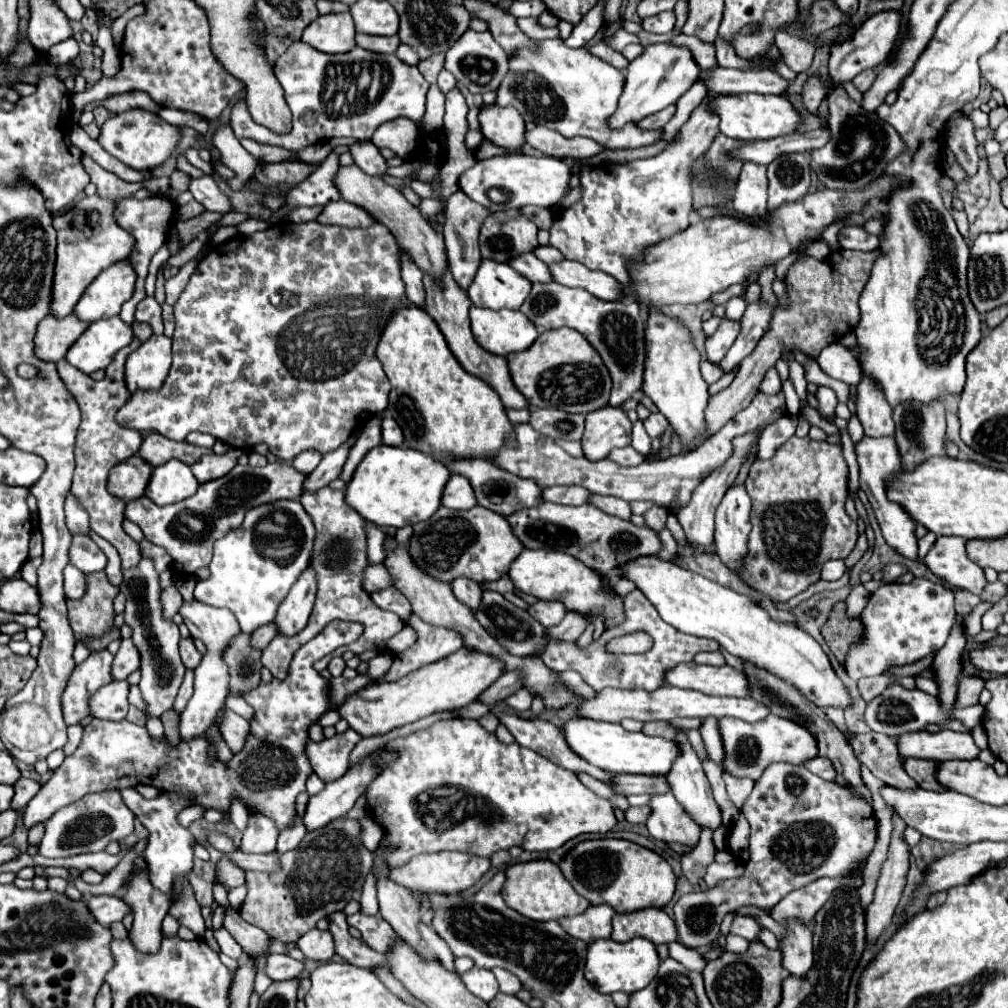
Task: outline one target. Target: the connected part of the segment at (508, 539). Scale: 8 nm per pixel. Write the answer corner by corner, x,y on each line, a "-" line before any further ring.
475,505
467,511
439,507
437,513
427,521
415,523
413,537
409,541
409,551
415,563
425,573
431,573
431,577
435,577
437,581
451,583
455,577
465,575
475,579
477,583
487,583
497,581
509,571
511,561
519,557
523,545
515,537
505,517
481,505

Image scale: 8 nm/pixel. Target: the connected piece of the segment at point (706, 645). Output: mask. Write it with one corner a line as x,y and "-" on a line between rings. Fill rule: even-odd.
637,589
627,593
625,597
625,605
627,605
627,621
621,623
617,629
607,629
599,641
591,643
585,649
579,649
575,643
551,643
547,647
547,651
541,655
543,663
553,669
553,671
567,671
573,669
577,671
587,685
591,685
595,691
605,689
605,687
619,687
619,689
657,689
663,685
663,673
665,669
671,669
679,663
689,663
693,661
693,657
701,651
719,651
719,645
715,645
715,641
707,641
701,637
691,637
687,633
679,633
675,627
667,625
657,609
651,605
651,601
647,601
647,597
643,597
-
635,631
643,631
647,635
651,635
653,639
653,647
647,653
639,653
639,655
613,655
605,649
607,641
615,639
615,637
623,637
627,633
635,633

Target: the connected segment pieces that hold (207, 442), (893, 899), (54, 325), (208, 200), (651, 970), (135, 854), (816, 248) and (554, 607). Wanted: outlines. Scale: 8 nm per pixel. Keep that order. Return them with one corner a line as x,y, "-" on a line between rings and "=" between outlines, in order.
189,433
187,435
187,443
193,443
193,445
201,445
201,447
213,447
215,443
215,437
213,435
207,435
207,433
=
895,815
893,823
895,831
891,837
889,855
887,861
883,863
881,877
877,881
875,899
867,907
867,941
875,941
883,933
883,929
891,923
909,871
909,847
901,839
901,833
907,825
903,825
903,821
899,821
899,817
=
75,313
57,319
47,315
35,333
35,355
43,361
61,361
67,349
81,337
81,333
89,327
89,323
77,319
=
201,175
201,177
189,177
189,191
193,197
207,209
207,211
217,211
217,213
227,213
231,209
229,199
219,191
215,179
211,175
=
643,937
631,939
627,943
617,941
595,941
589,945
587,951
587,965
585,965
585,979
599,991
599,993
635,993
639,989
645,989
653,977
659,971
659,957
655,951
655,945
=
147,839
138,841
101,883
97,885
87,884
81,877
78,877
74,880
75,887
83,896
107,894
119,898
123,897
123,893
125,893
125,889
122,886
123,881
129,876
135,860
142,856
147,844
=
817,240
808,245
805,255
821,260
830,255
830,249
823,240
=
537,601
529,607
529,613
543,625
543,627
553,627
563,621
567,609
559,601

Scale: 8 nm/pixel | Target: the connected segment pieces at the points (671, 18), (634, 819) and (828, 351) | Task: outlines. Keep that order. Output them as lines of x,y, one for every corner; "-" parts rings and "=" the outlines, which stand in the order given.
663,11
659,15
647,17
641,25
649,33
669,33
669,31
673,31
673,25
675,25
675,13
673,11
=
629,807
625,811
625,821
629,821
629,823
645,823
649,811
651,811
649,807
=
839,341
827,345
821,351
821,355
817,357
817,363
821,365
821,369
827,375
831,375
839,381
845,381
847,385
857,385
859,383
861,367
855,361
855,357
849,355
849,349
843,347

